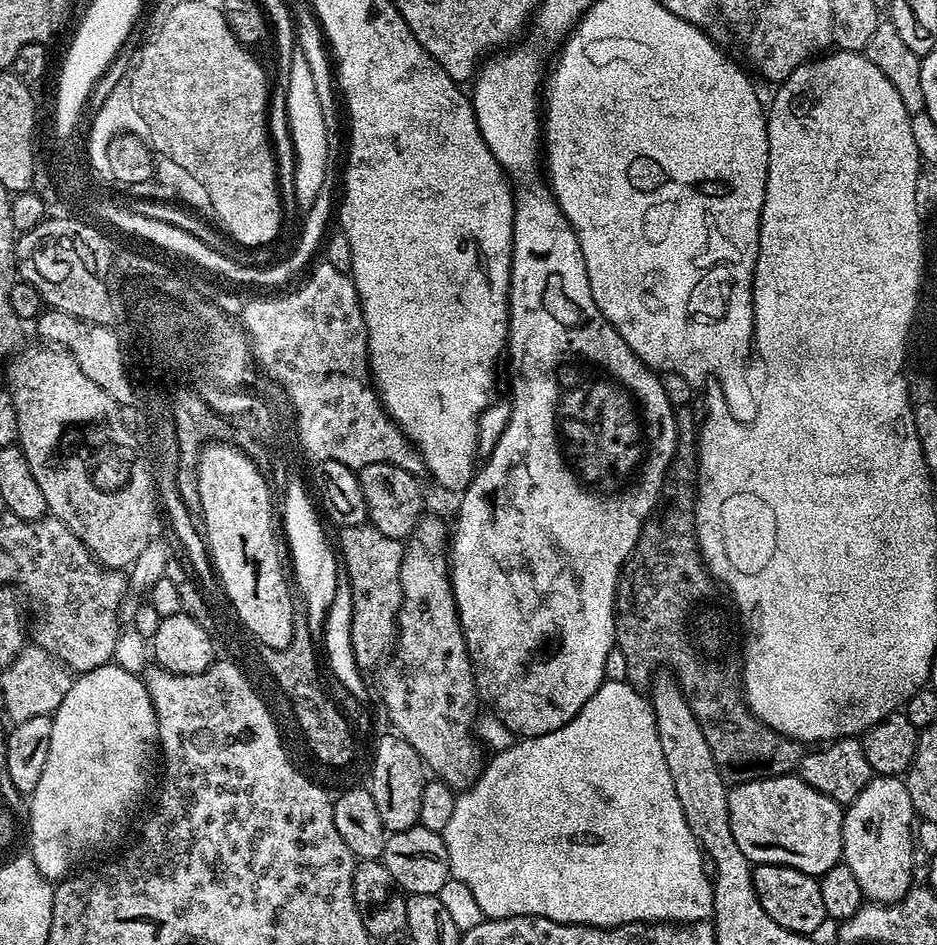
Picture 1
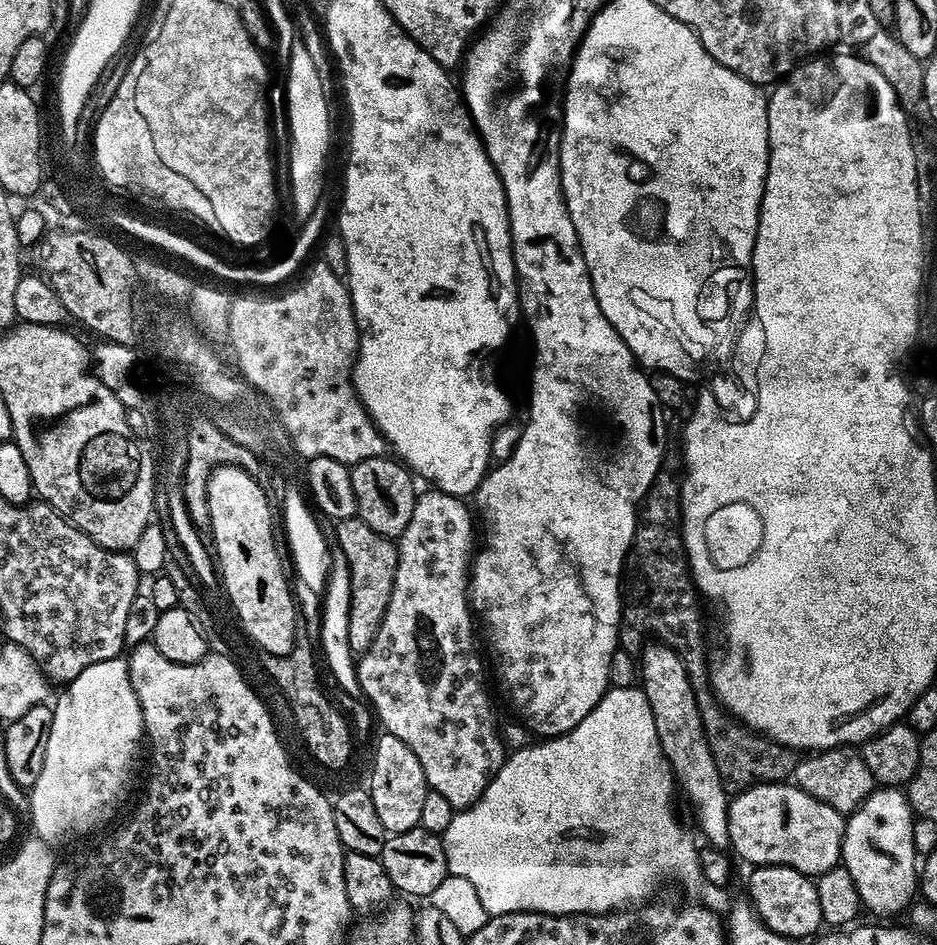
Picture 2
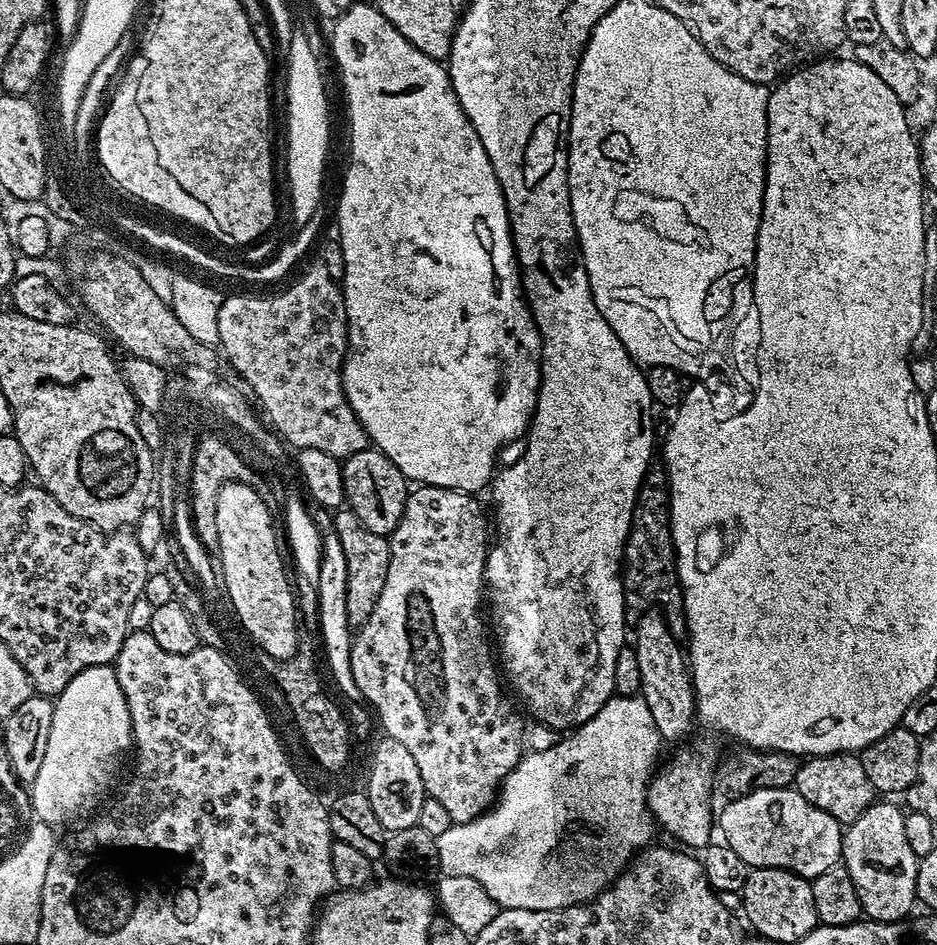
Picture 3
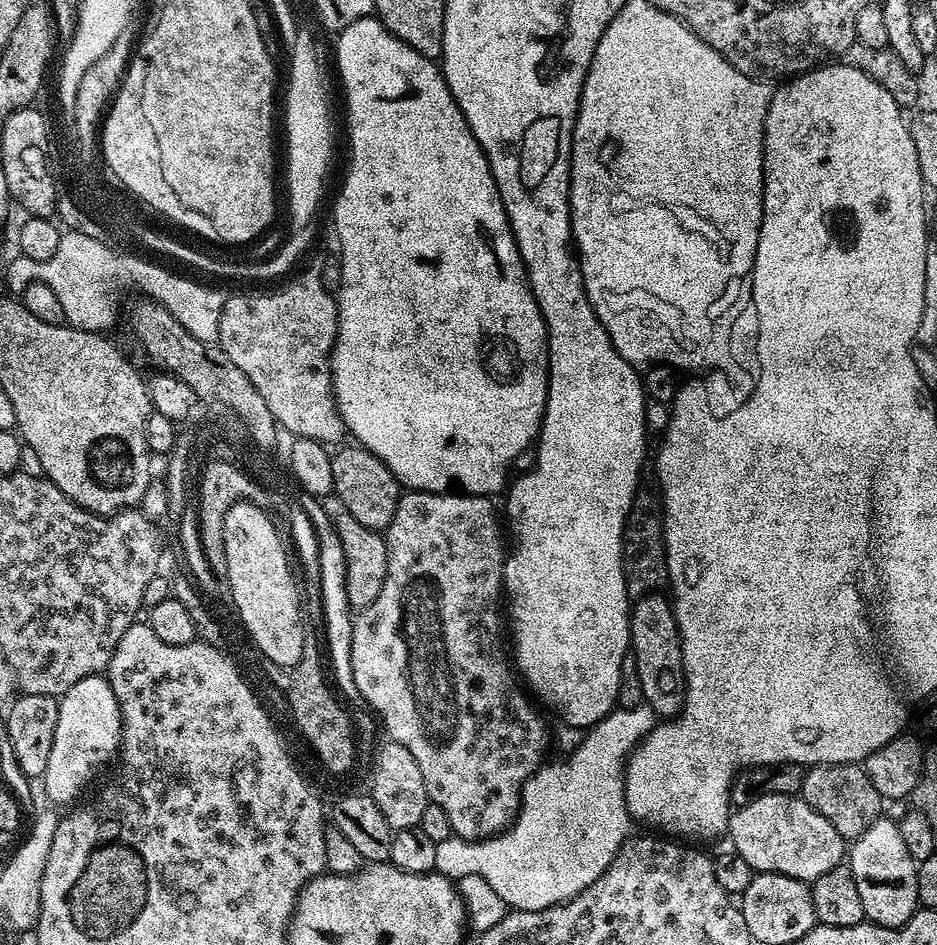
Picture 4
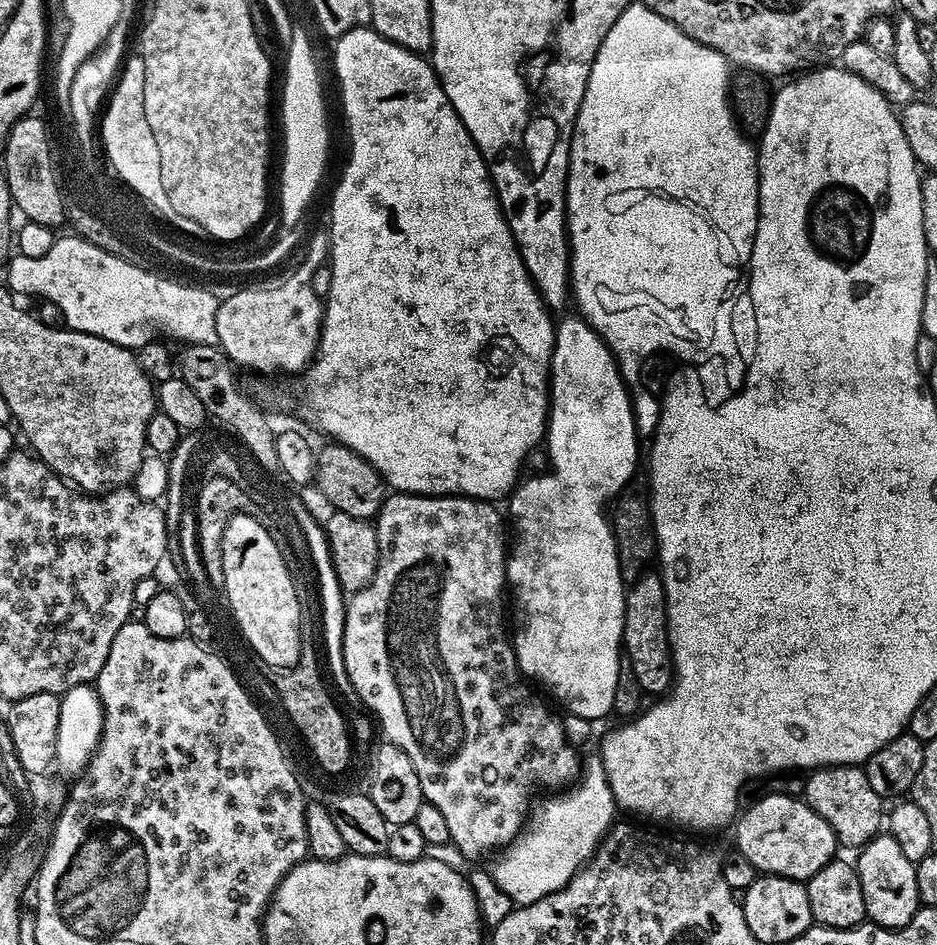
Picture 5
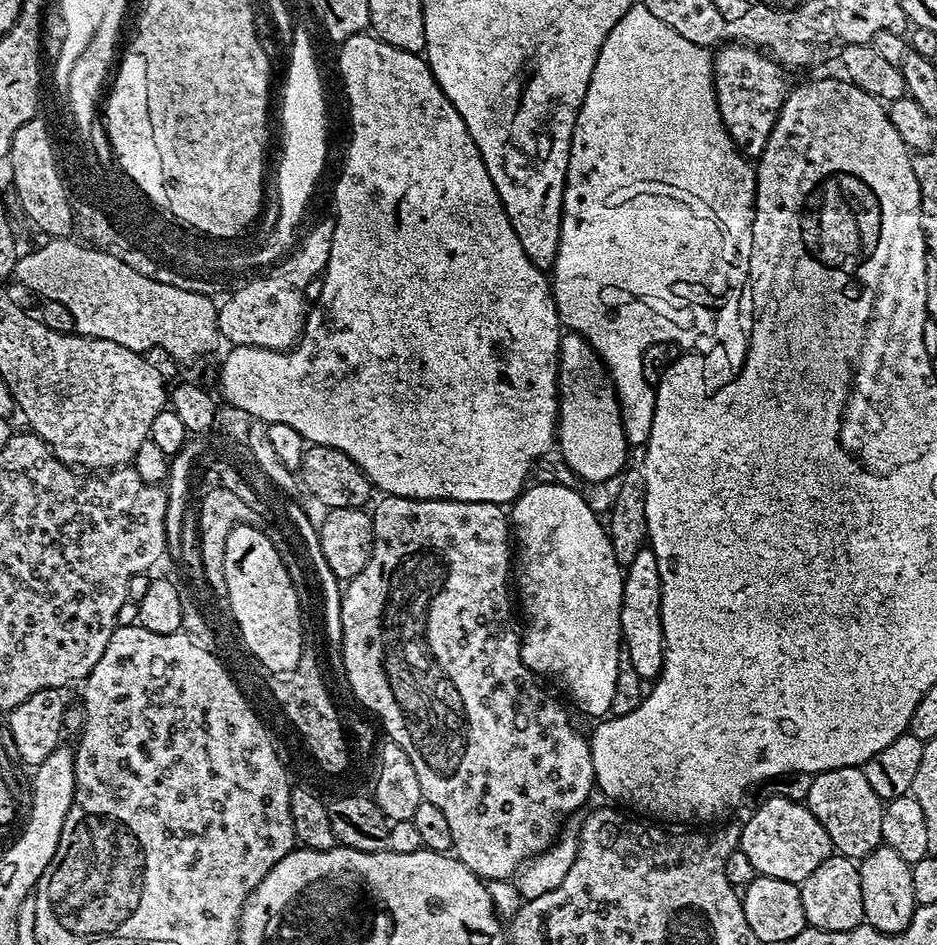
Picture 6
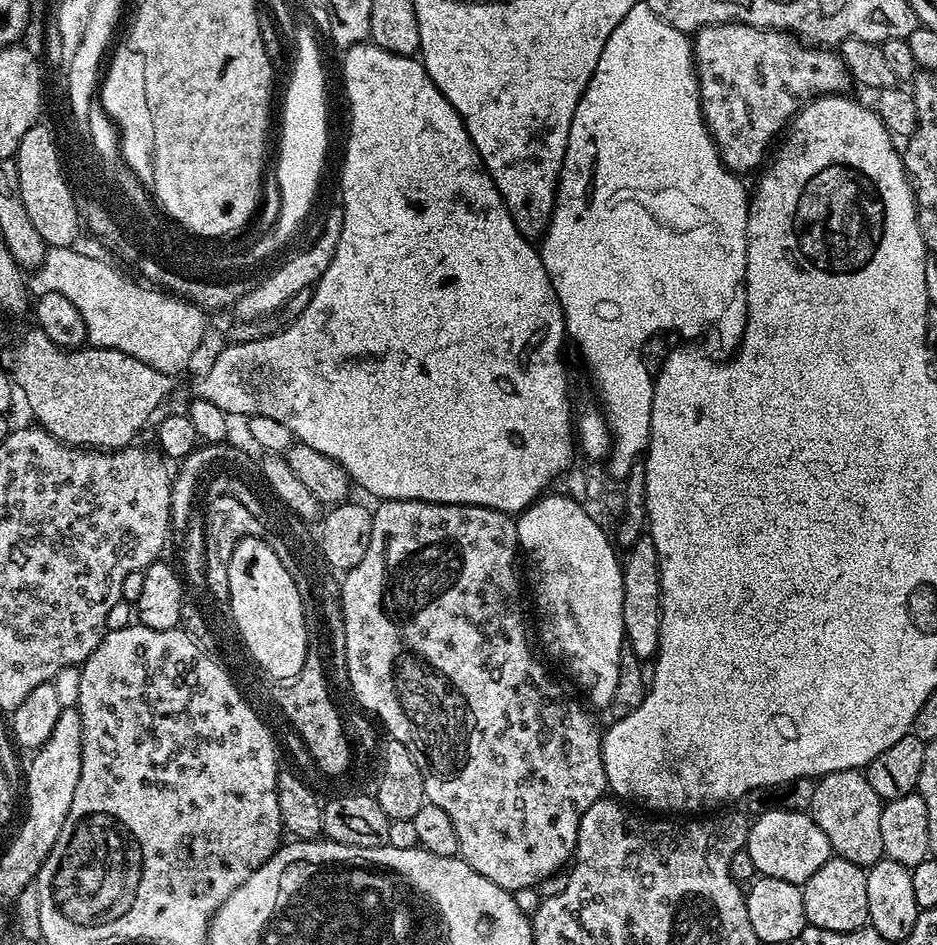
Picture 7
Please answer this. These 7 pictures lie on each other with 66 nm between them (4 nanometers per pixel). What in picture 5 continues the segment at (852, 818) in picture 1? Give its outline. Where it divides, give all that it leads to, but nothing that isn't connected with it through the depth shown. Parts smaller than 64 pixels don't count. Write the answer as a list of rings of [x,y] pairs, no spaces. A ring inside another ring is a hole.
[[[877,834],[859,849],[857,860],[854,860],[854,867],[858,874],[858,882],[862,886],[862,898],[866,902],[868,911],[867,919],[874,924],[880,924],[883,928],[904,928],[914,918],[917,908],[921,907],[918,898],[918,878],[916,877],[916,865],[906,854],[902,854],[902,849],[898,847],[898,842],[887,834]]]

